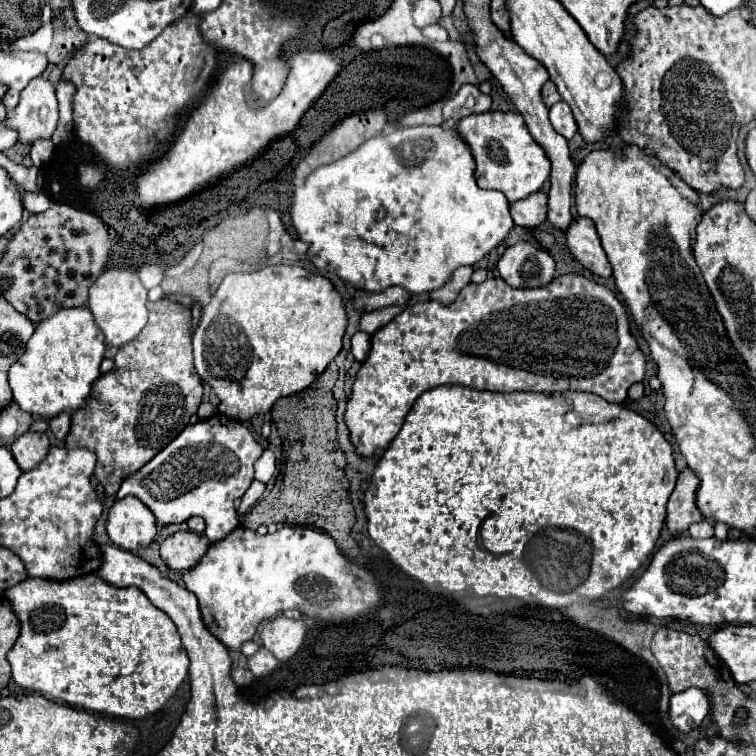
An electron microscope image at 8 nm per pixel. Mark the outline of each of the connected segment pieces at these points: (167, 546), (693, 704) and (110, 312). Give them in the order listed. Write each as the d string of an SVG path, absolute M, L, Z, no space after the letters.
M178 531L164 539L160 545L160 557L170 569L184 571L194 567L200 557L208 551L210 541L204 535L192 533L192 531Z
M686 689L682 693L672 695L668 717L678 731L690 733L708 715L708 709L710 709L710 703L702 689L690 689L690 691Z
M108 269L96 279L96 283L92 283L88 309L94 315L94 323L104 333L106 343L122 347L124 343L130 343L136 335L140 335L140 331L144 329L148 319L146 301L148 301L148 291L144 289L136 273L124 269Z

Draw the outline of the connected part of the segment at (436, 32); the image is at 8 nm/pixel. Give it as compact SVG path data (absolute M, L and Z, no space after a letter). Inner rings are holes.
M430 25L430 27L424 27L422 33L424 33L428 39L432 39L432 41L440 41L440 43L448 41L448 33L446 33L446 29L444 29L442 25Z

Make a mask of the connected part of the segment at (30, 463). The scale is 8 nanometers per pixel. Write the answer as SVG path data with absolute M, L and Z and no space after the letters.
M26 431L10 447L10 451L22 471L30 471L38 463L42 463L48 455L48 449L50 449L48 435L46 433L32 433L32 431Z

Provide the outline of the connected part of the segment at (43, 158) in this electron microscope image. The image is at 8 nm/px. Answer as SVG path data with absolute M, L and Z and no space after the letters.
M38 141L36 147L30 149L30 157L34 161L36 167L42 167L46 165L54 155L54 143L52 141Z

